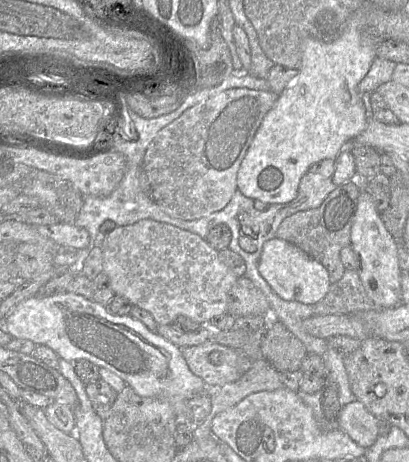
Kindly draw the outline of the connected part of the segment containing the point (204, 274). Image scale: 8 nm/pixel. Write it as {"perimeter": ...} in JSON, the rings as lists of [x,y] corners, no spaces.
{"perimeter":[[[143,219],[132,225],[116,227],[102,240],[103,273],[109,278],[115,295],[148,311],[158,325],[172,325],[178,316],[199,324],[208,324],[215,316],[227,312],[228,296],[238,277],[219,258],[202,237],[175,226]]]}

